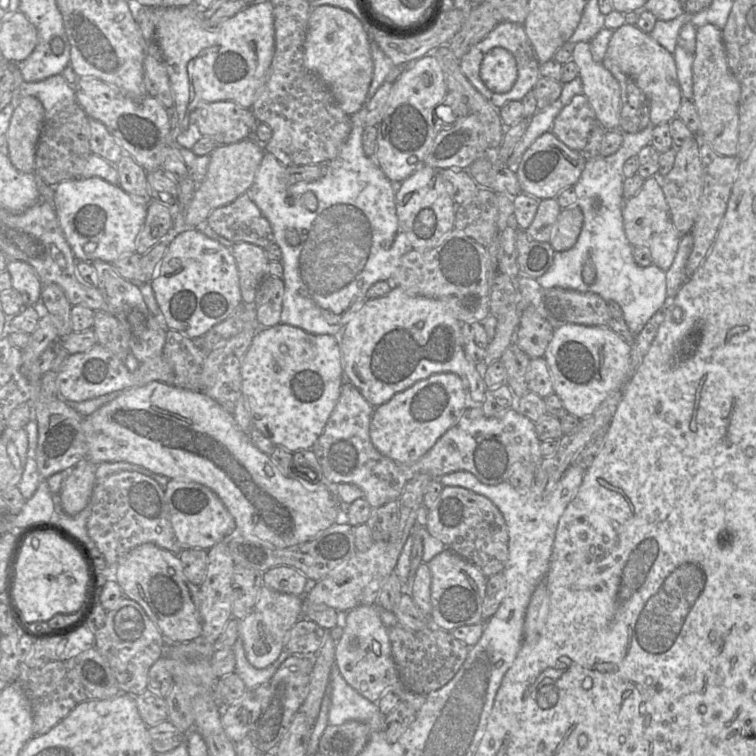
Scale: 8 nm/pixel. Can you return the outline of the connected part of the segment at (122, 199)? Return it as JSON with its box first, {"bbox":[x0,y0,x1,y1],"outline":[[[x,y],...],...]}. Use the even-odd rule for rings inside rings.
{"bbox":[53,177,147,264],"outline":[[[100,177],[65,180],[53,188],[53,206],[60,227],[77,260],[90,263],[102,260],[112,264],[123,253],[136,252],[137,240],[147,214],[147,205],[137,203],[119,185],[111,184]]]}

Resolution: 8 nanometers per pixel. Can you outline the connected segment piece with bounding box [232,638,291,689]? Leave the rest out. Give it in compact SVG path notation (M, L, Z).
M237 638L232 649L236 660L234 673L242 679L247 689L268 683L280 665L291 656L291 653L284 649L277 660L270 666L257 669L248 662L241 638Z

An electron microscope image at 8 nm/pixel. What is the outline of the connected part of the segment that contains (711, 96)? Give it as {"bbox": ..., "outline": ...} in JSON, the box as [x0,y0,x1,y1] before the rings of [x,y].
{"bbox":[692,24,741,156],"outline":[[[712,24],[697,28],[692,72],[692,101],[700,120],[699,132],[695,136],[699,138],[700,142],[707,143],[717,154],[737,156],[738,105],[741,88],[728,66],[722,31]]]}

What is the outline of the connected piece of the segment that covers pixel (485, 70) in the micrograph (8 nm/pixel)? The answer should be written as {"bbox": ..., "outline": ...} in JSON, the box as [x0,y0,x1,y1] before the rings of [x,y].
{"bbox":[480,47,518,93],"outline":[[[495,47],[488,51],[480,65],[480,78],[493,93],[509,92],[518,76],[514,56],[506,49]]]}

